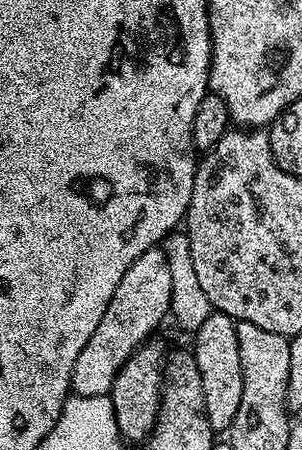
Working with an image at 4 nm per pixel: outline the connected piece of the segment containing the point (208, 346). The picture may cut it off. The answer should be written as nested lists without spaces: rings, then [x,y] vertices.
[[[210,313],[204,324],[192,334],[192,341],[196,367],[200,367],[200,383],[204,383],[204,411],[208,415],[208,423],[216,431],[229,430],[232,419],[236,419],[236,411],[240,411],[240,395],[244,395],[244,371],[240,367],[240,339],[236,339],[236,322],[223,313]]]

